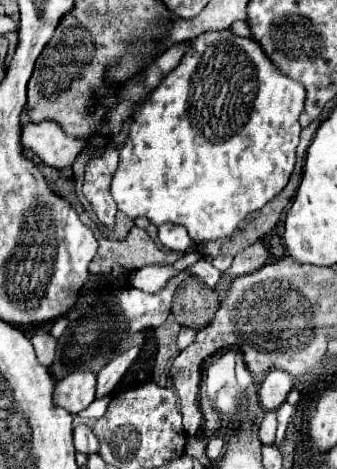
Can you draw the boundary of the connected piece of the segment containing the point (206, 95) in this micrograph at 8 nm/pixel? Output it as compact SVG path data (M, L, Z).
M230 29L200 33L198 37L194 37L194 41L190 41L190 47L186 49L180 65L176 69L172 69L160 81L160 85L148 95L146 103L134 115L134 123L130 125L128 137L124 139L118 169L114 173L112 187L110 187L112 197L114 197L116 205L118 205L118 211L126 213L132 219L148 217L156 227L160 227L162 223L182 225L182 227L186 227L186 231L190 233L194 243L214 241L214 239L232 235L234 229L240 225L240 221L246 219L248 213L252 213L256 209L262 209L268 201L272 201L286 187L286 183L288 183L288 179L292 175L292 169L294 169L294 161L296 161L296 147L298 147L298 139L300 139L300 131L302 131L302 127L298 123L298 117L300 117L300 113L304 109L304 101L306 101L306 89L302 87L302 83L290 79L288 75L284 75L266 57L262 47L254 39L236 37Z

